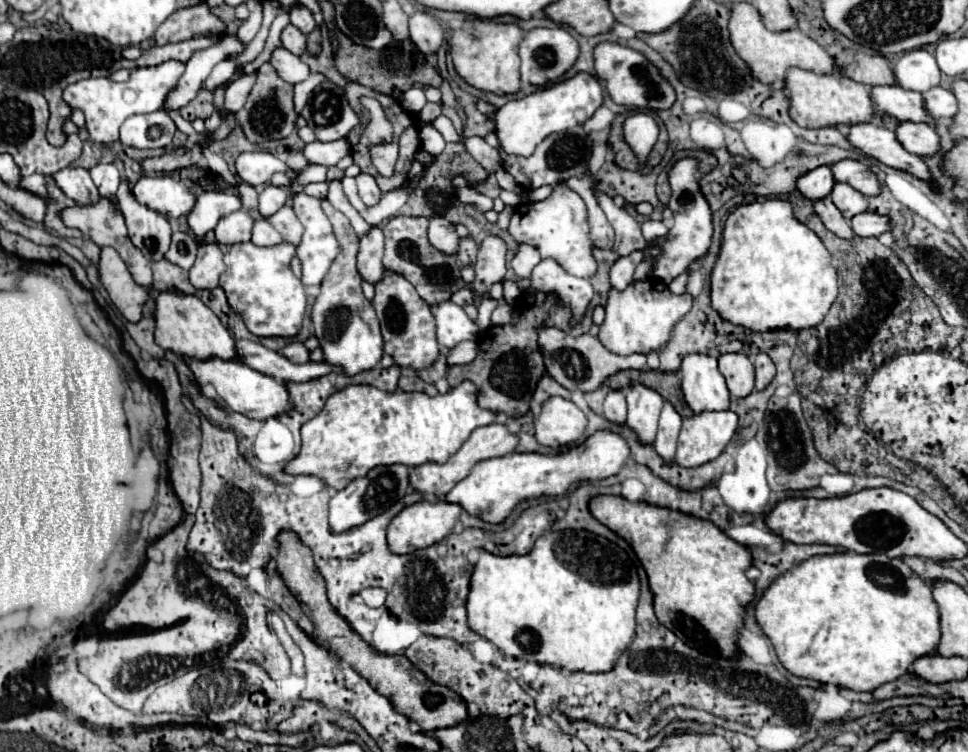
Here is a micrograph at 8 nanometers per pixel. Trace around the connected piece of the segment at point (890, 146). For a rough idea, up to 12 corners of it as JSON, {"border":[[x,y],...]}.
{"border":[[876,122],[848,126],[848,142],[922,180],[930,172],[894,132]]}

